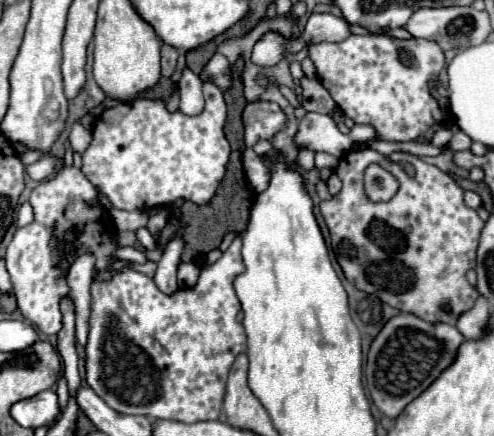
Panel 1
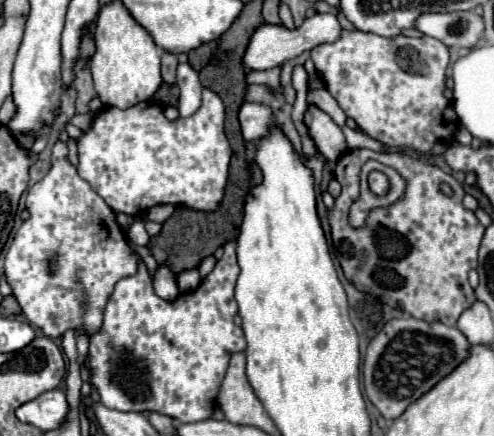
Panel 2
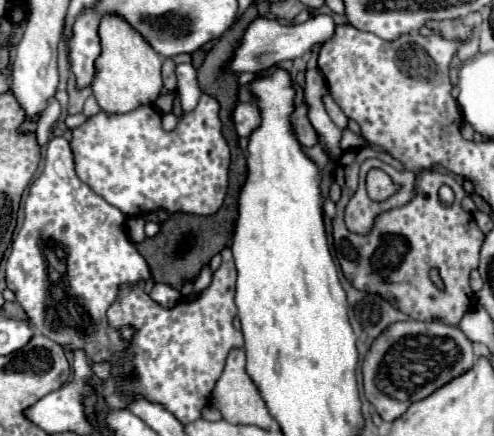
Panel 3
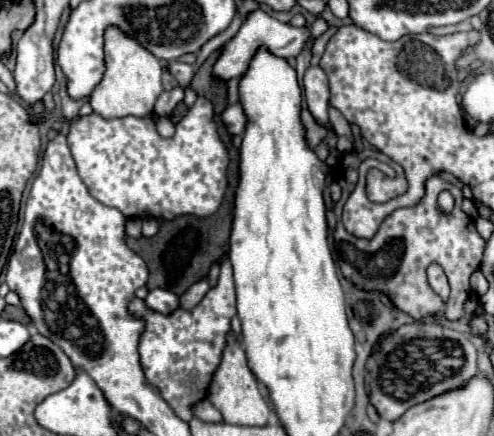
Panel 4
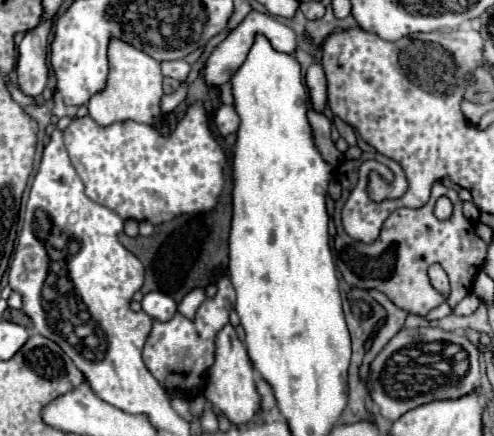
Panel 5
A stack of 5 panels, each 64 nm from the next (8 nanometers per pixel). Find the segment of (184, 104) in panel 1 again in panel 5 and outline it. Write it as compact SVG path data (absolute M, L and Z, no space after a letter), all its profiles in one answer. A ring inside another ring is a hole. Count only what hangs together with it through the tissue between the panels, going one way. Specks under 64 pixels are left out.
M172 60L172 62L162 62L162 74L170 76L178 82L184 82L190 74L190 64L184 60Z

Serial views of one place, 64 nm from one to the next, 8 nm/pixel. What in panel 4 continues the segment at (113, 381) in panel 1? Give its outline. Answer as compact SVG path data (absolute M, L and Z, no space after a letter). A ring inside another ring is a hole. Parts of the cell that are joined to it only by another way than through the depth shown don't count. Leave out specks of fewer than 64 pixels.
M228 256L222 258L220 276L214 288L196 304L192 310L176 308L172 314L152 312L144 300L134 298L128 304L128 312L134 318L144 320L146 328L140 336L138 352L140 364L146 376L146 382L154 386L166 404L176 412L180 420L192 420L192 408L196 402L206 398L208 384L220 366L220 356L224 354L226 336L230 332L230 320L236 314L236 294L234 294L234 278Z

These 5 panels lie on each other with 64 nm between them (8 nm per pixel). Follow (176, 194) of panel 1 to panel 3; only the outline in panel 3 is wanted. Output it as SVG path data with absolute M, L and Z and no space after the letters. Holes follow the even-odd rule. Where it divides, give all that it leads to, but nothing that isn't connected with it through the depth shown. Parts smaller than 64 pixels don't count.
M202 94L198 108L184 114L170 132L162 128L154 106L126 114L98 112L72 130L70 146L78 178L124 216L146 216L158 208L208 216L224 202L230 148L222 136L220 104L208 94Z

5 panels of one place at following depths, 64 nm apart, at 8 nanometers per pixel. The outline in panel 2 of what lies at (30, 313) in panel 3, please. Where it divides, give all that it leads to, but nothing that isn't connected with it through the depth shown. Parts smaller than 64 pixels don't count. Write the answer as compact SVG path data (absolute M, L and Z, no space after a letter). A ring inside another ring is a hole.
M58 142L58 144L54 146L54 150L52 150L52 168L50 168L50 172L48 172L40 182L36 182L36 184L28 190L26 208L30 210L30 218L28 218L28 220L20 226L20 230L16 232L16 236L14 236L14 240L12 240L10 248L8 248L6 264L4 264L4 274L6 274L6 278L8 278L8 284L12 286L14 298L18 300L18 304L20 304L20 308L22 308L22 314L26 316L26 320L28 320L32 326L40 328L40 330L44 332L44 336L48 336L48 338L62 338L62 334L64 334L66 330L70 330L70 328L74 328L74 330L84 328L88 336L94 334L94 332L100 328L100 324L102 324L102 310L104 310L104 304L106 304L106 300L108 300L108 296L110 296L114 284L116 284L120 278L132 276L132 274L138 272L138 262L140 262L138 254L134 254L134 250L128 246L126 234L124 234L124 230L118 226L116 216L114 216L114 210L92 190L92 186L90 186L86 180L82 180L82 178L78 176L76 168L70 164L70 160L68 160L68 148L66 148L64 142Z

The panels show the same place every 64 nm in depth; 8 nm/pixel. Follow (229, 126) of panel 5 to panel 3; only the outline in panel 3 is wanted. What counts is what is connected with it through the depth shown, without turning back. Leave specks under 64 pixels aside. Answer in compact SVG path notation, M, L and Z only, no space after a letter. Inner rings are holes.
M238 104L232 118L238 134L248 138L260 126L260 108L256 104Z

